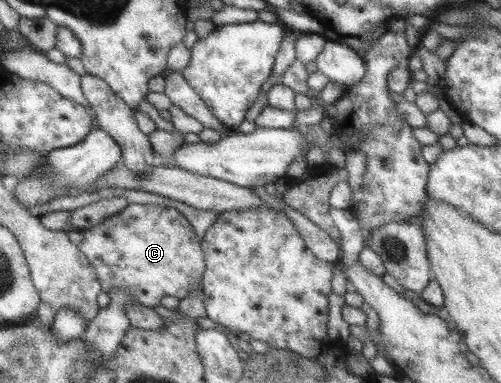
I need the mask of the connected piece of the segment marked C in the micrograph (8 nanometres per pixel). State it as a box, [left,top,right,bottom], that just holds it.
[80,203,205,307]

